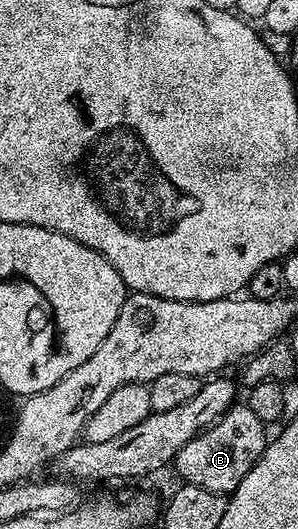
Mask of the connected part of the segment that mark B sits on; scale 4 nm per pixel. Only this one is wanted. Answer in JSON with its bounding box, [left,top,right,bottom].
[172,403,267,495]

